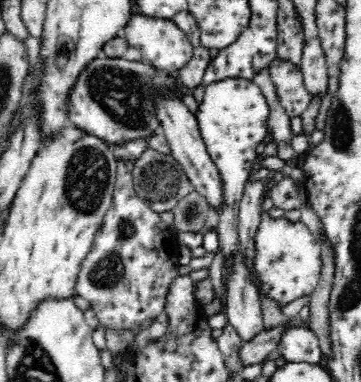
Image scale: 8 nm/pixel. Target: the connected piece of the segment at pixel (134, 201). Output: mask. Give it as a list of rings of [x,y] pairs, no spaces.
[[[119,158],[116,160],[116,182],[111,207],[104,215],[101,227],[97,230],[93,245],[83,260],[76,284],[76,294],[83,296],[97,314],[100,327],[131,331],[135,325],[141,325],[147,319],[155,319],[167,303],[175,277],[179,277],[179,241],[177,231],[161,220],[160,213],[145,205],[138,196],[132,180],[134,163]]]

